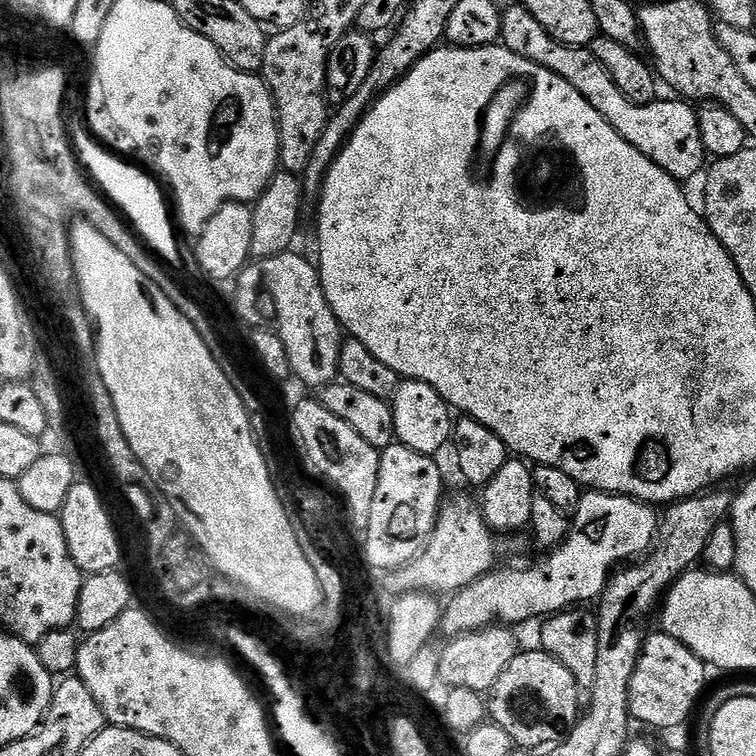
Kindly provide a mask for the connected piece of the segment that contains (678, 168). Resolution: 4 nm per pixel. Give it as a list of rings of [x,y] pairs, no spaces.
[[[520,2],[503,9],[500,40],[507,51],[550,70],[557,81],[570,82],[570,86],[574,86],[574,90],[578,90],[578,94],[582,94],[582,98],[586,98],[586,102],[590,102],[590,106],[594,106],[594,110],[598,110],[598,114],[602,114],[602,118],[606,118],[606,122],[610,122],[610,126],[614,126],[614,130],[618,130],[618,134],[630,142],[630,146],[646,154],[650,162],[666,170],[666,174],[673,176],[677,182],[692,180],[700,171],[700,175],[705,171],[704,143],[698,130],[697,109],[691,103],[680,98],[657,98],[650,104],[630,102],[630,98],[626,98],[626,94],[614,86],[614,78],[606,74],[606,66],[594,58],[591,47],[571,48],[550,38],[534,14],[530,14],[530,10],[526,10]]]

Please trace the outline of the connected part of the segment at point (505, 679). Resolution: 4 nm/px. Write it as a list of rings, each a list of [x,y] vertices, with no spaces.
[[[535,651],[517,654],[486,696],[491,723],[502,726],[517,749],[543,750],[559,744],[582,715],[581,691],[576,686],[574,674],[549,652]]]

